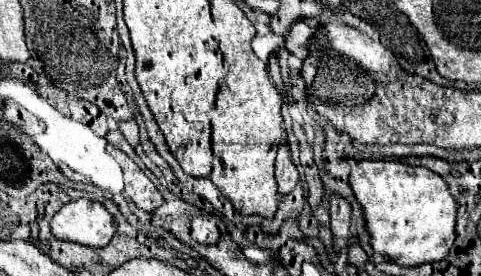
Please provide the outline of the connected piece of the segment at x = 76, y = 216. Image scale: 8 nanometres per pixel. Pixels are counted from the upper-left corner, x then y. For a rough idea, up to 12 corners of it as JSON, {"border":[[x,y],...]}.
{"border":[[78,198],[50,220],[56,240],[104,248],[116,234],[100,202]]}

